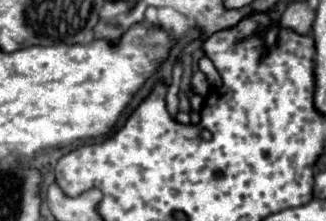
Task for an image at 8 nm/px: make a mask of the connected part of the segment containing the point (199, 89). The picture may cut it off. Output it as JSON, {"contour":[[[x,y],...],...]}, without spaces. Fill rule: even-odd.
{"contour":[[[197,70],[194,73],[191,79],[191,85],[195,93],[199,93],[200,95],[203,95],[203,97],[207,96],[207,93],[209,92],[210,89],[210,85],[203,72]]]}

